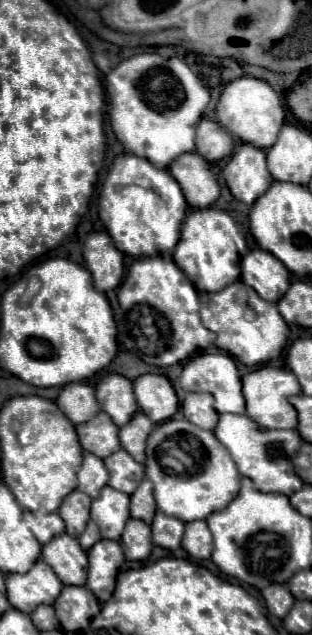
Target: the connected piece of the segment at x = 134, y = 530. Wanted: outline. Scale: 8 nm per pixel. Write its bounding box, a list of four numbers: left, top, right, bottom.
[119,519,153,561]

